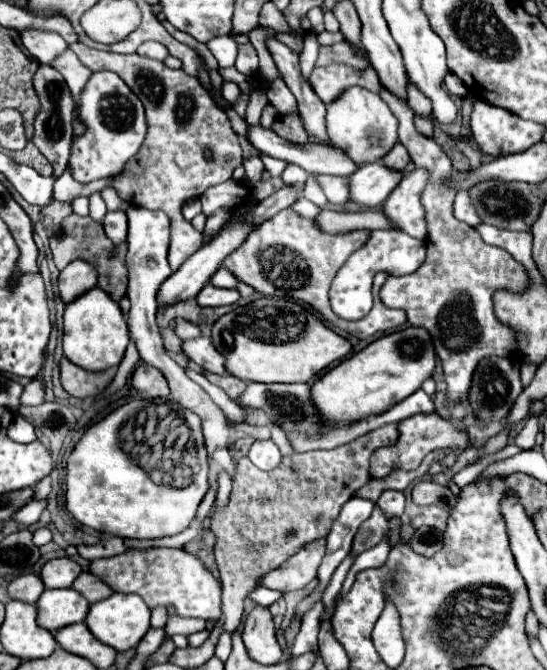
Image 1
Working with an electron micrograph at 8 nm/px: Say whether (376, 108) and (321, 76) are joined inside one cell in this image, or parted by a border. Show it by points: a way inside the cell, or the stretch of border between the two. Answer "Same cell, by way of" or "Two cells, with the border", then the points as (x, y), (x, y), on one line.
Two cells, with the border (327, 106), (337, 101), (348, 89), (355, 86), (380, 94)

